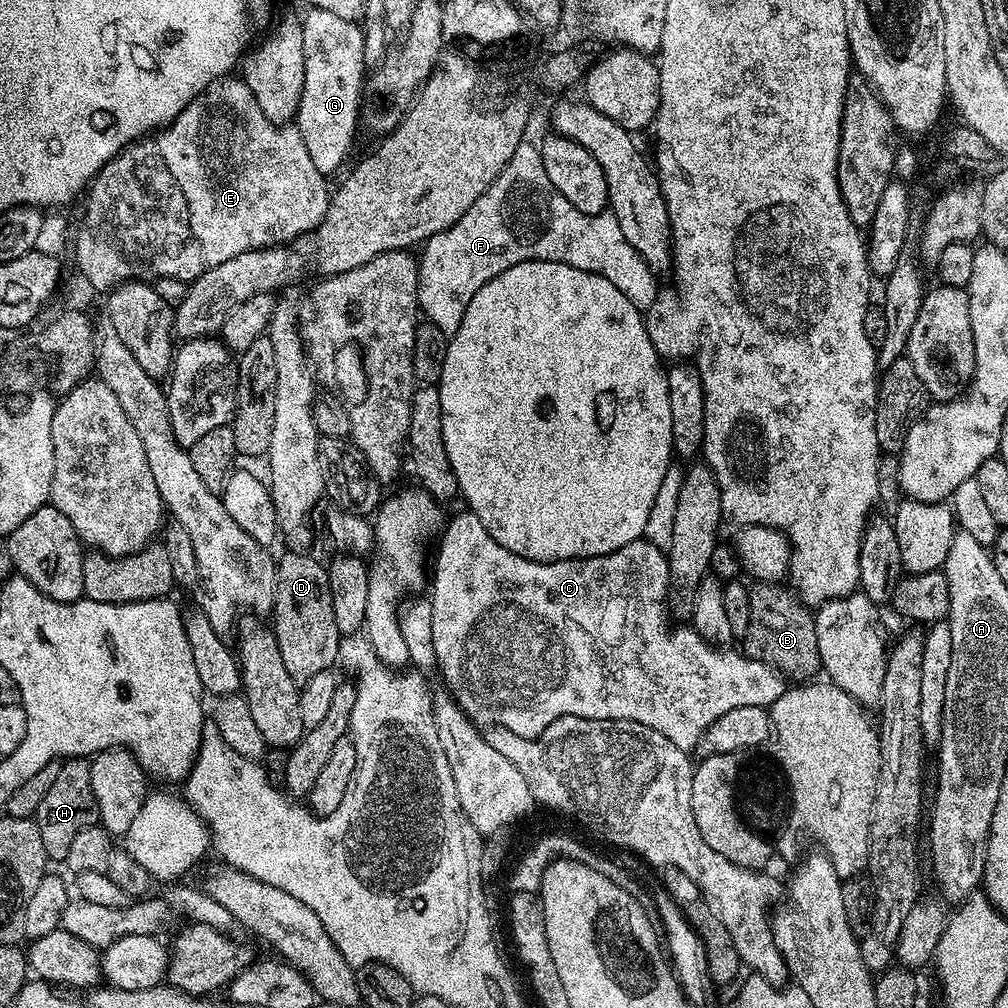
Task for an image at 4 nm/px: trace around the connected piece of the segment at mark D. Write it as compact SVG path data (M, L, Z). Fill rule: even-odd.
M300 550L285 551L284 557L279 557L276 566L276 606L274 609L274 617L276 616L276 624L274 623L274 631L276 633L276 641L278 642L278 650L282 654L282 666L286 666L286 670L290 673L290 678L294 678L297 686L302 686L306 682L310 682L310 678L314 678L314 674L322 674L329 671L337 663L340 654L341 634L338 630L338 622L334 622L334 606L330 602L330 582L328 581L328 569L322 563L319 564L314 557L308 556L312 554L305 554Z

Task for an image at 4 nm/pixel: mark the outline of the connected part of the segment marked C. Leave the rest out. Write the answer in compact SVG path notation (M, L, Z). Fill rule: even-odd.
M461 510L456 517L449 519L439 533L440 549L436 552L436 569L430 572L430 603L432 606L432 637L434 638L434 654L438 672L444 675L443 683L460 705L465 715L476 726L495 726L505 728L519 736L535 738L563 716L581 716L595 720L629 720L642 726L650 726L658 730L674 746L685 750L695 749L702 734L722 714L729 710L738 710L738 706L758 706L768 708L783 694L786 687L785 677L773 672L770 666L744 655L743 651L727 652L724 646L713 646L703 636L696 633L695 628L671 628L668 625L668 596L670 597L670 570L665 549L654 546L646 539L635 540L622 546L617 552L605 556L587 556L581 560L554 560L551 564L543 564L540 560L527 560L506 546L498 546L494 538L482 526L480 519L467 510Z

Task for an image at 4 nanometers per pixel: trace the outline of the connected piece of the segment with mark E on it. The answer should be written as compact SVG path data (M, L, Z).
M240 78L232 79L215 80L208 91L200 93L196 99L188 103L182 110L182 114L178 114L178 118L174 118L171 124L163 129L158 136L160 153L162 158L166 158L166 166L170 166L170 174L174 174L174 178L186 198L190 230L202 250L205 265L208 266L227 262L229 258L234 258L238 254L246 254L252 248L284 246L299 236L306 236L315 232L326 214L330 199L329 181L320 173L318 166L314 166L314 162L310 159L310 153L306 151L306 142L302 142L300 131L294 126L281 126L270 122L270 118L266 118L266 114L262 114L262 106L258 106L258 102L254 102L254 94L248 89L247 83Z

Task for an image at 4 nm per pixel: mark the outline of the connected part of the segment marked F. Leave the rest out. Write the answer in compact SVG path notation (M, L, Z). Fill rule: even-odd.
M531 142L520 144L486 194L466 210L458 223L425 240L422 251L418 256L420 281L416 303L423 319L450 338L462 326L462 314L466 314L470 298L490 278L502 274L502 270L510 270L510 266L518 266L518 262L549 260L593 272L614 282L641 310L654 306L658 295L657 273L646 266L638 250L622 236L618 218L608 210L596 216L574 210L554 190L554 182L550 182L546 166L542 166L540 149Z

